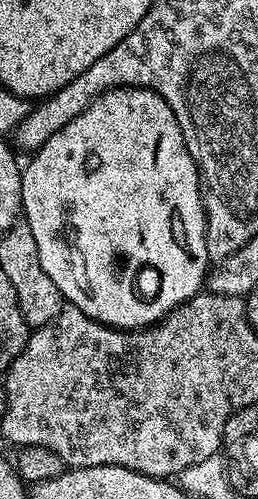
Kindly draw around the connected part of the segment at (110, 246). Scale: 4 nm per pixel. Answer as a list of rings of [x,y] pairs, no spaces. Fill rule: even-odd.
[[[114,88],[102,92],[91,105],[73,122],[61,126],[53,138],[33,153],[28,164],[22,165],[21,202],[23,203],[22,219],[33,230],[33,238],[37,241],[37,254],[41,254],[41,266],[45,266],[45,274],[53,278],[57,290],[61,290],[64,301],[70,307],[89,314],[110,328],[147,328],[163,320],[177,306],[186,304],[204,287],[209,271],[207,258],[207,211],[203,208],[203,194],[199,171],[187,149],[185,138],[181,134],[181,126],[165,98],[148,88]]]

